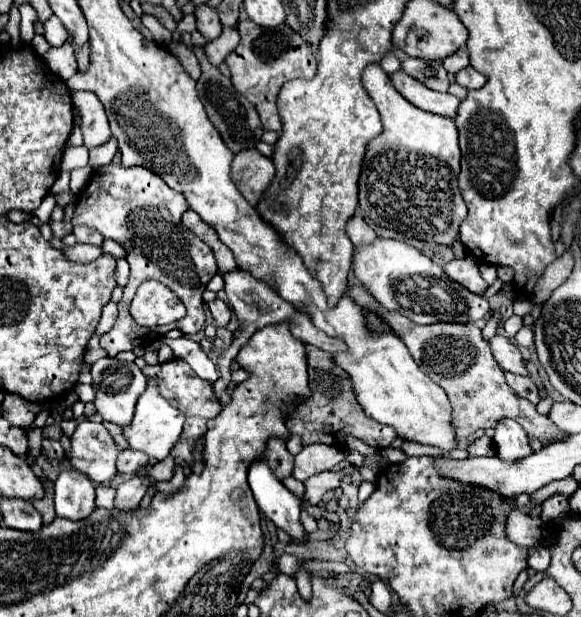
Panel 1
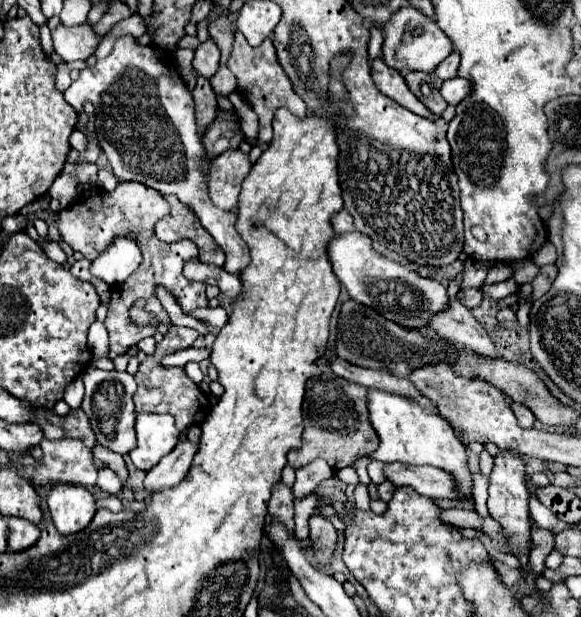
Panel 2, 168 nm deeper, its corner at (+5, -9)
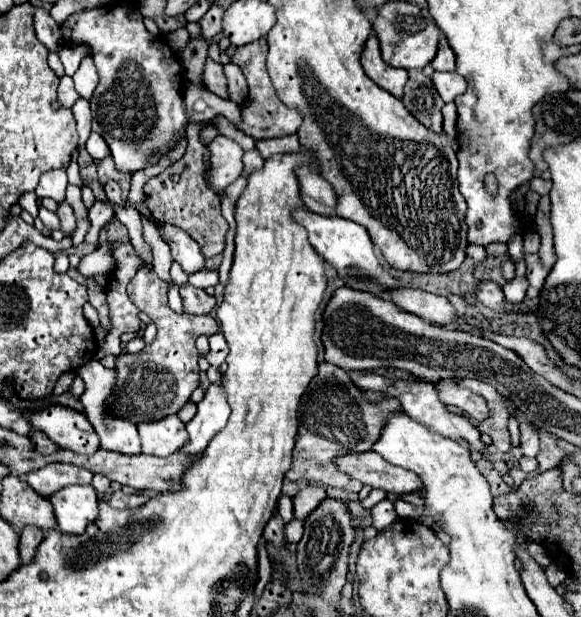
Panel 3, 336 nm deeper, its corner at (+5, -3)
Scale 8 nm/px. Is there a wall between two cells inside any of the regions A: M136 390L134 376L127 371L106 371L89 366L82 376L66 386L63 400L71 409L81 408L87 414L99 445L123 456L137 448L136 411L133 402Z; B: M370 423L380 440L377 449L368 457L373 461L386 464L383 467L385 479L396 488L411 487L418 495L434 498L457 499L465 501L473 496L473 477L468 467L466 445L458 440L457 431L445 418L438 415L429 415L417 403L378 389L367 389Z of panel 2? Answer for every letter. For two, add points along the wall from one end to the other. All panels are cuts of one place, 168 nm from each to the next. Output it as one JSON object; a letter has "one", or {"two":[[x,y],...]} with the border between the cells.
{"A":{"two":[[80,377],[84,385],[84,397],[80,403],[81,407]]},"B":{"two":[[386,464],[397,461],[438,467],[453,479],[456,498]]}}

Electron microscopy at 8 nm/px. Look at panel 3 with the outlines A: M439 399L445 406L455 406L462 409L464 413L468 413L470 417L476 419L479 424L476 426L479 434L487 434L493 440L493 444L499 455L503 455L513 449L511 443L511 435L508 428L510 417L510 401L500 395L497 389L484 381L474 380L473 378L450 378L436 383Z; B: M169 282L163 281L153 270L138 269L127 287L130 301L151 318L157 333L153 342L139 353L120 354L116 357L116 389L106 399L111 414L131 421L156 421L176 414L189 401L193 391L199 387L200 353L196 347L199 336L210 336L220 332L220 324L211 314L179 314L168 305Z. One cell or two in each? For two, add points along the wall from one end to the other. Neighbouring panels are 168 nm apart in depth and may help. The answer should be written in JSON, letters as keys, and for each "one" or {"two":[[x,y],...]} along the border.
{"A":{"two":[[457,379],[456,381],[461,386],[476,392],[486,403],[487,415],[479,422]]},"B":"one"}

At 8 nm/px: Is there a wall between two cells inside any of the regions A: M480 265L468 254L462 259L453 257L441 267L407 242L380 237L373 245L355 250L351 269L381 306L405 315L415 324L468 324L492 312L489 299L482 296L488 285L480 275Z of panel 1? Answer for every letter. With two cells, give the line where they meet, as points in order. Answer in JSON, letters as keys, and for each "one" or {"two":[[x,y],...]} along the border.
{"A":{"two":[[443,267],[443,271],[449,277],[461,283],[467,289],[481,295]]}}

